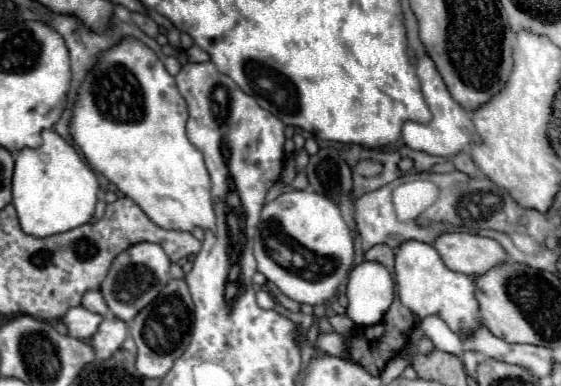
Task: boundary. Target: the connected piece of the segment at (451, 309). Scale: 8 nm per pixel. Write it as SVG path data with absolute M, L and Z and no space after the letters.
M405 242L405 246L399 246L395 256L395 276L399 300L419 320L427 316L439 316L461 340L469 340L469 336L483 326L473 280L465 274L449 270L433 246L423 242Z

